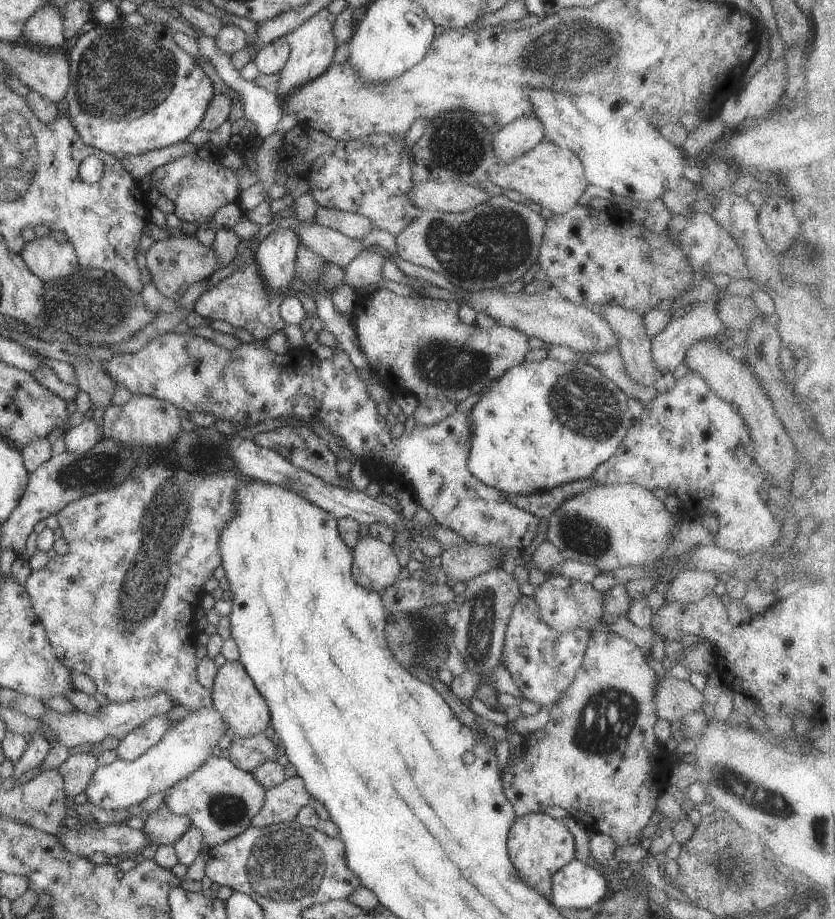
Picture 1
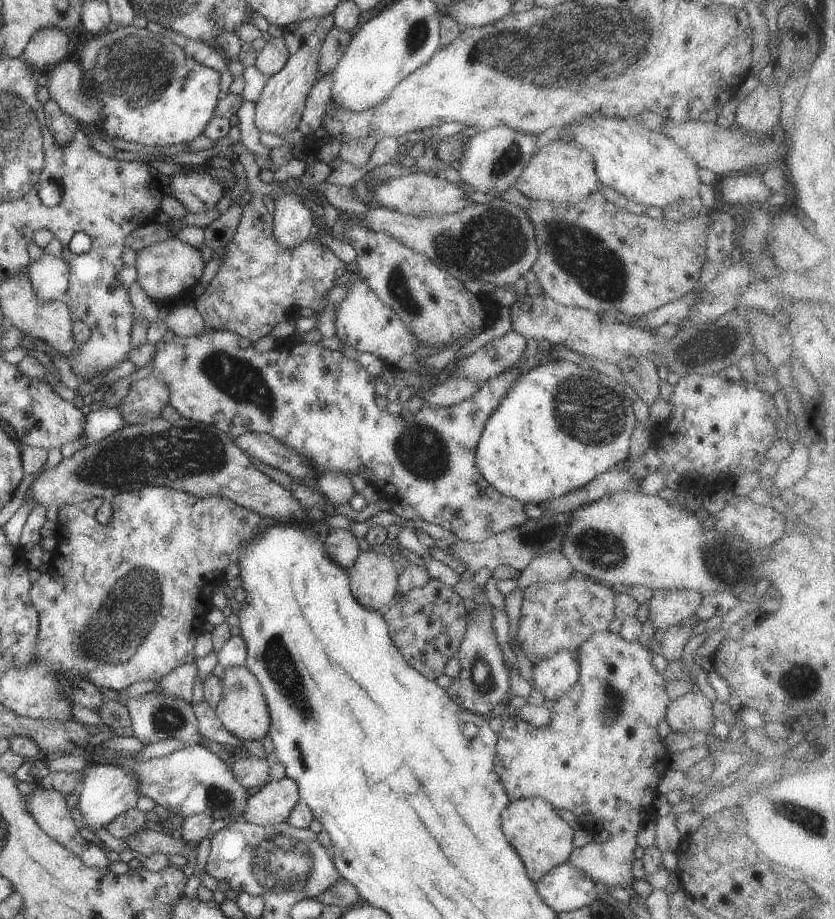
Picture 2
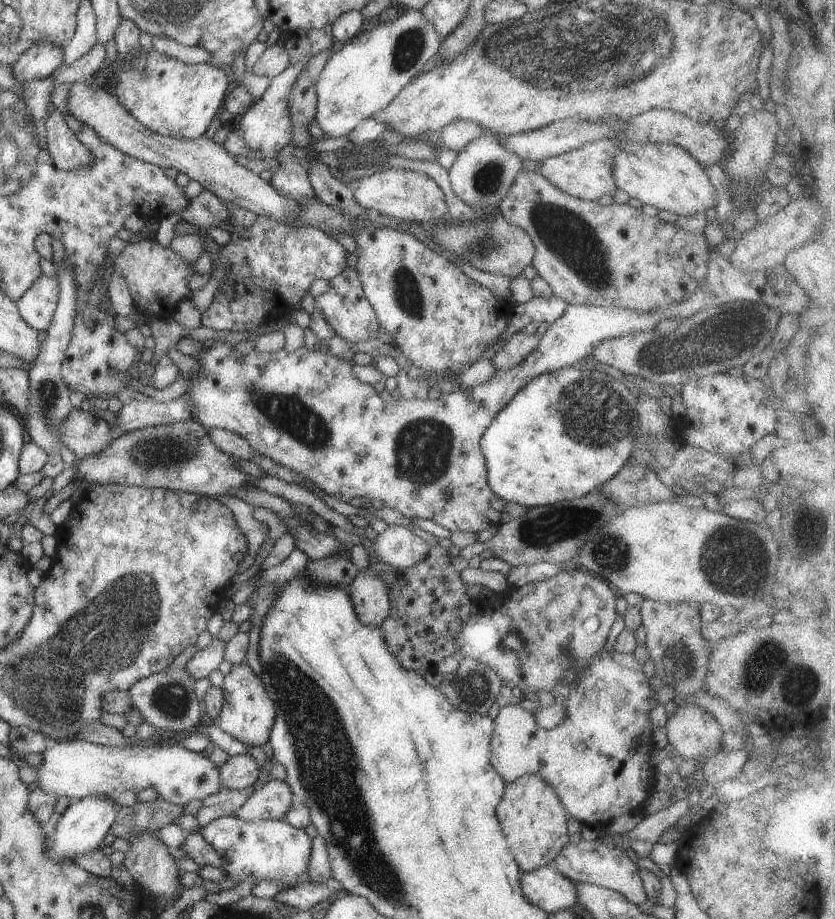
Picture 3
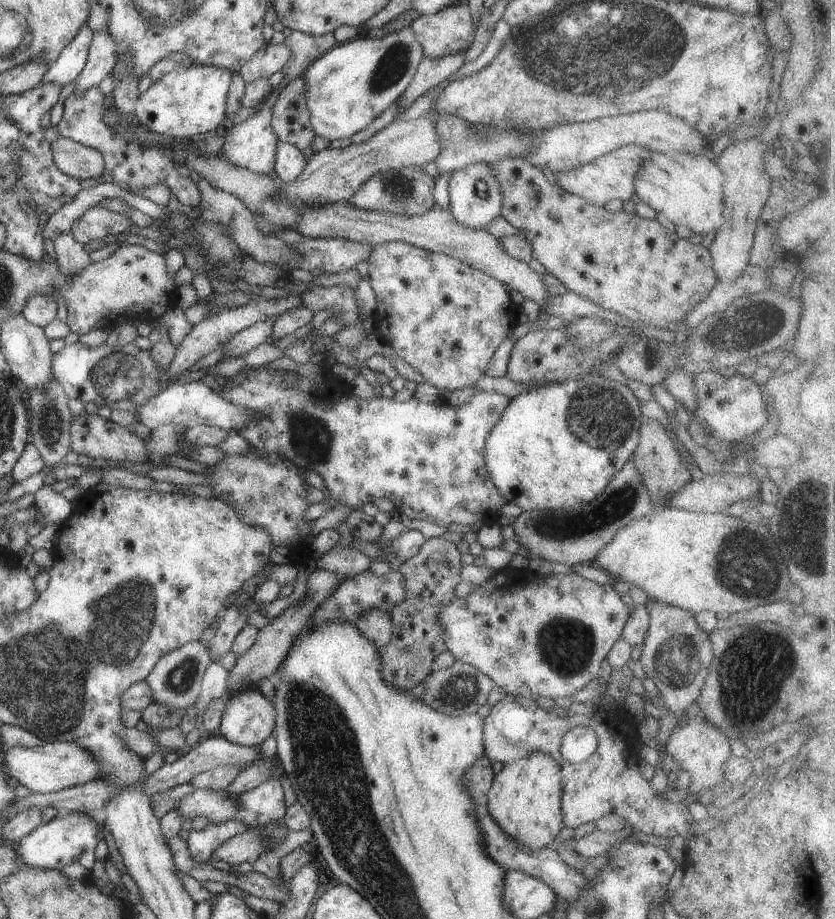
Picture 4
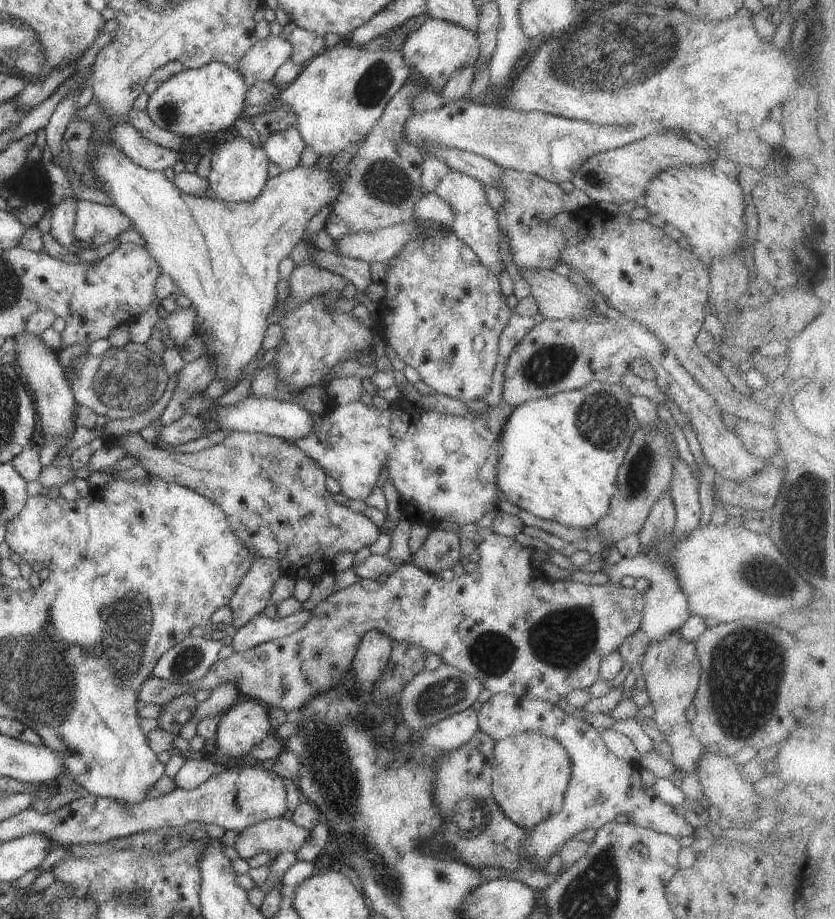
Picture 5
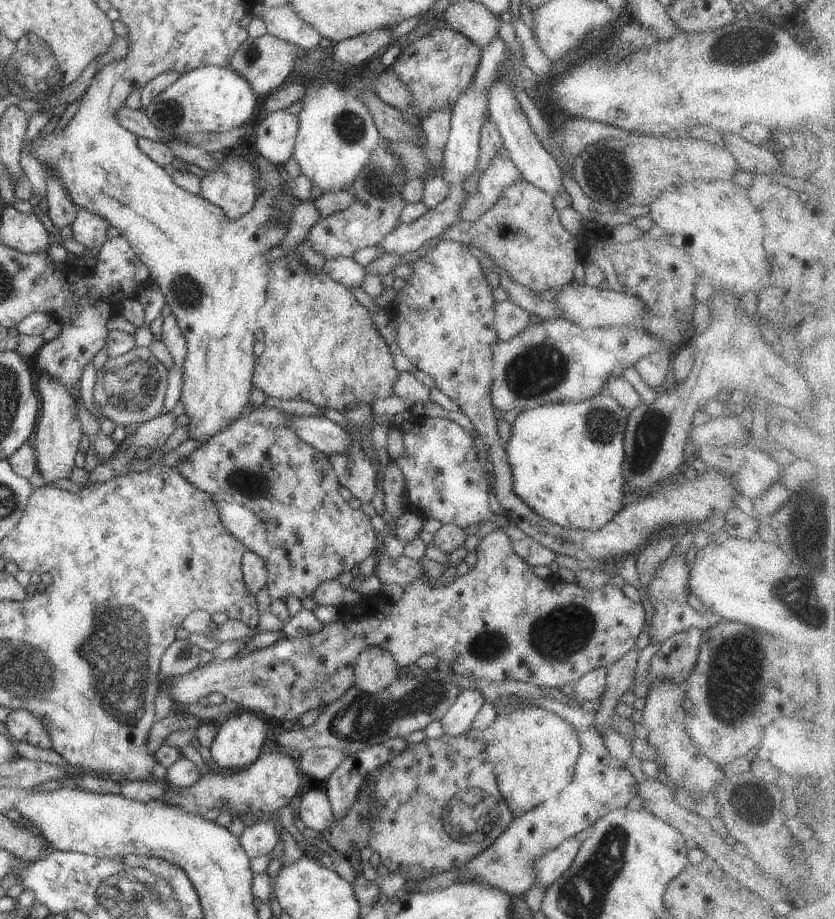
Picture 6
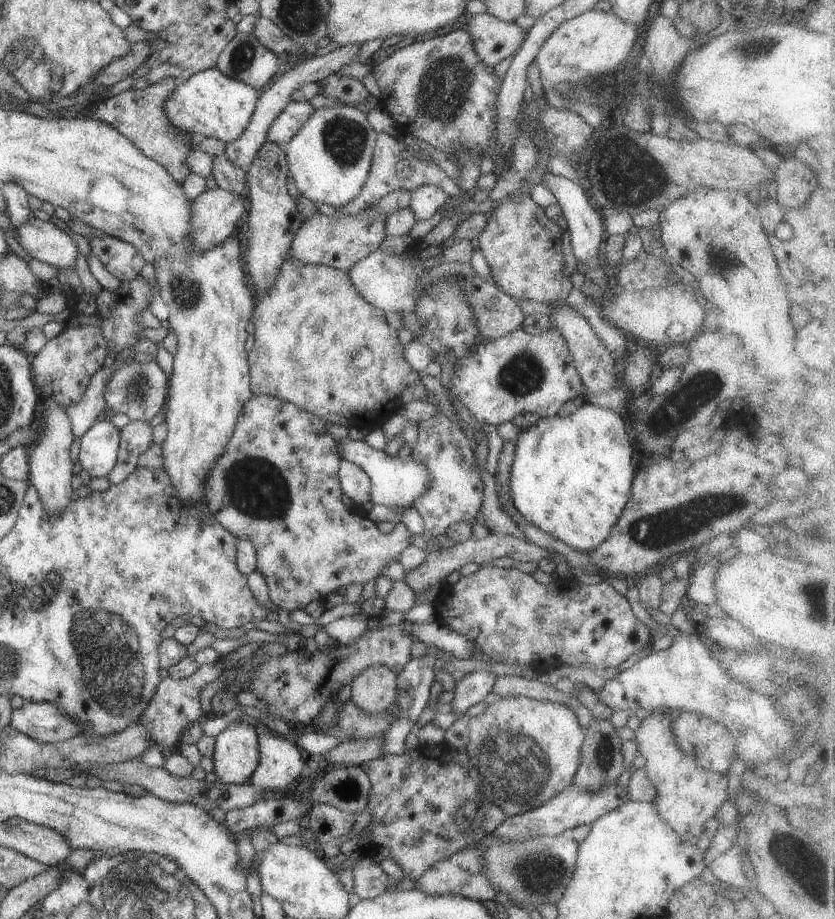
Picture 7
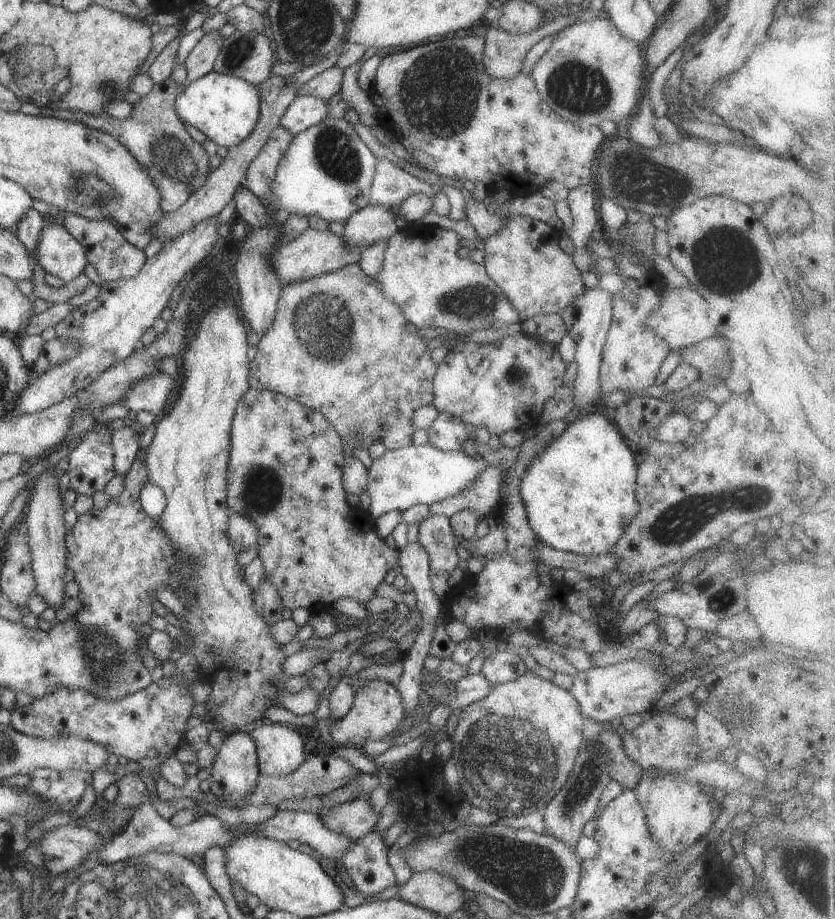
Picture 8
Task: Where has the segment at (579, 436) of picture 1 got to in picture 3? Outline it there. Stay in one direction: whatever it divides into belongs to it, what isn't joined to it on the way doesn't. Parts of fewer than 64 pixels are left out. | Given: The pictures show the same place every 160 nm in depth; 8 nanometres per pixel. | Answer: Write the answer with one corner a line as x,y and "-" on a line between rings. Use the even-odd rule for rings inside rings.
572,365
542,373
523,386
494,417
480,439
490,488
506,502
535,507
583,497
598,490
629,461
640,435
637,397
601,371

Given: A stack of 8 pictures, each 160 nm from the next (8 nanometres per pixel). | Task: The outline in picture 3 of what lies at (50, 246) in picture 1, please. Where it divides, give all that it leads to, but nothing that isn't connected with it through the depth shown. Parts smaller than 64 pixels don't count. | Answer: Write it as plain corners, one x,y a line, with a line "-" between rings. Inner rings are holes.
40,273
38,280
26,289
15,302
22,318
38,332
47,330
52,322
58,301
60,287
57,275

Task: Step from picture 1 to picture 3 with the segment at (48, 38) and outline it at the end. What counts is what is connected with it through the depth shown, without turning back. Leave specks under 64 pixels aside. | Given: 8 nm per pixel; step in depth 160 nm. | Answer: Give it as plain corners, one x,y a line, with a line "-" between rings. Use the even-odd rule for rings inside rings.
37,42
23,52
11,65
15,77
21,82
45,79
63,64
63,47

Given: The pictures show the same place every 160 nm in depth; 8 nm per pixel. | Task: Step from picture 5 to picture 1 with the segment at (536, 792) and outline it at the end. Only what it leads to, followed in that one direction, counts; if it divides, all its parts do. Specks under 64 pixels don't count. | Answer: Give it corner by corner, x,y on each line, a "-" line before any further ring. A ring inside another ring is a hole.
545,812
516,817
508,833
510,860
526,884
536,889
548,900
552,892
552,876
576,857
574,836
561,820
553,819

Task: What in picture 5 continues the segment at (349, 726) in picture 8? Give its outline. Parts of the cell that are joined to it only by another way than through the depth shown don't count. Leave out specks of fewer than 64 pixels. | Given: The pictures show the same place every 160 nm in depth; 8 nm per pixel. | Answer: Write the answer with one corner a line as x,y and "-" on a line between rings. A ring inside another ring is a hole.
370,630
362,636
358,651
350,666
356,685
374,684
386,668
392,654
392,640
379,630

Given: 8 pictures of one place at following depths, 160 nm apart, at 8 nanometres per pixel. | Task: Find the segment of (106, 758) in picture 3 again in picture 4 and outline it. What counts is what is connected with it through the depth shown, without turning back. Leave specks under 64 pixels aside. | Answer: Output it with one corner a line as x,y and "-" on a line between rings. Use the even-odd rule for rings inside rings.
42,742
39,746
29,748
4,745
3,748
6,776
14,777
20,785
26,786
34,793
49,794
76,784
85,784
98,779
101,769
93,756
86,754
84,748
78,748
68,742

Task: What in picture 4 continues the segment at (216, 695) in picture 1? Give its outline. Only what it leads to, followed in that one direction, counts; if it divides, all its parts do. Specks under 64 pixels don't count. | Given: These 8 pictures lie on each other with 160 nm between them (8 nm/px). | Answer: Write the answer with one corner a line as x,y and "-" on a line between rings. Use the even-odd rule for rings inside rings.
247,687
226,698
218,733
231,743
258,747
273,734
276,715
269,695

